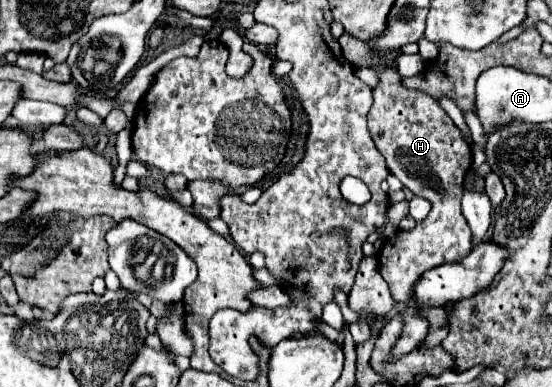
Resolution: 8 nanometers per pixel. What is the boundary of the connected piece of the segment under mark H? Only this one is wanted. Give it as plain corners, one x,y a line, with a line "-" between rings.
390,52
380,54
382,62
386,64
386,72
378,72
380,84
374,88
374,104
372,104
370,114
368,114
368,130
370,130
370,136
372,136
378,152
386,158
388,170
406,188
410,188
410,192
414,192
420,198
426,198
432,204
430,214
422,222
418,222
414,230
396,232
394,238
384,240
382,250
378,252
380,274
388,282
394,302
404,304
404,302
408,302
408,296
414,288
414,282
422,276
424,270
436,268
436,266
446,264
446,262
460,262
472,250
472,244
470,244
472,232
470,232
468,222
466,222
466,218
462,216
462,210
460,210
460,200
462,200
462,194
464,194
462,182
464,182
464,174
472,166
472,150
462,140
462,134
456,128
456,124
452,122
452,118
440,108
440,104
434,98
430,98
428,94
422,94
418,90
404,90
400,86
402,78
396,72
396,64
394,64
392,58
388,58
388,54

